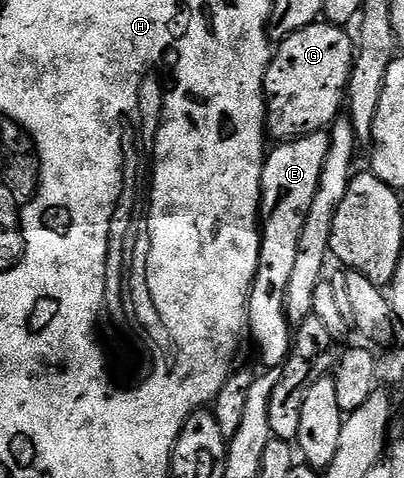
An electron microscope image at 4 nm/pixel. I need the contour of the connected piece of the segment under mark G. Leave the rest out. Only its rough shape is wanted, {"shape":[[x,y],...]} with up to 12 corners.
{"shape":[[346,27],[278,41],[263,83],[267,135],[296,140],[340,117],[355,61]]}

